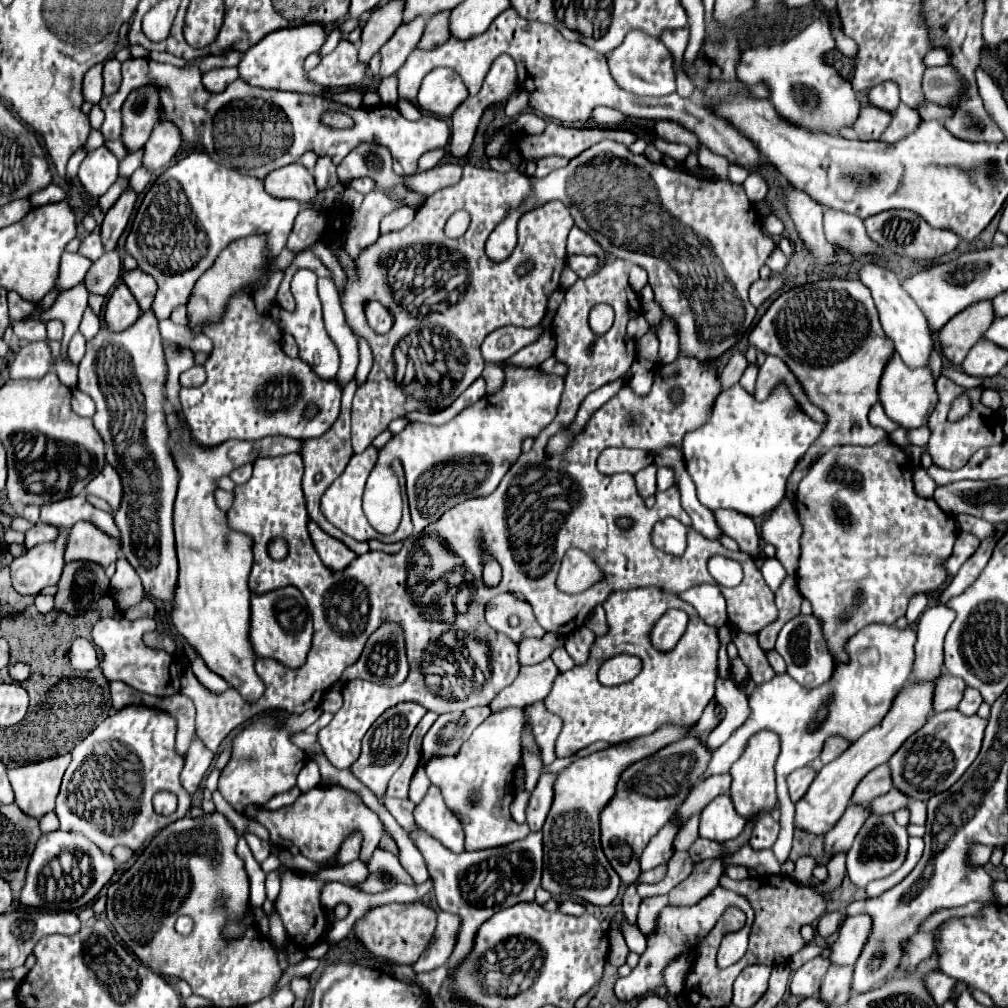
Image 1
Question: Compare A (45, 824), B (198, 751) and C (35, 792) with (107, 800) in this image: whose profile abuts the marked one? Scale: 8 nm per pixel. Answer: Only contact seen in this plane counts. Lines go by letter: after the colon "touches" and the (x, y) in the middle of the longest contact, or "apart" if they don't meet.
A: touches (57, 818)
B: touches (180, 780)
C: touches (61, 781)

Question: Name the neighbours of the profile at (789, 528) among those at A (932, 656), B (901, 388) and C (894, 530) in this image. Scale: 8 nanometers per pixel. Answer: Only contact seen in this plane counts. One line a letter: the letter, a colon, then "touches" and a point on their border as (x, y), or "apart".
A: apart
B: apart
C: touches (802, 533)

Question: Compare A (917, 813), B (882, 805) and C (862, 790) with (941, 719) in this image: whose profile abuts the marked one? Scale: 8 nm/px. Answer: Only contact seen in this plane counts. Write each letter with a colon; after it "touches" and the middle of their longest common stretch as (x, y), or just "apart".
A: touches (918, 799)
B: touches (902, 791)
C: touches (891, 774)

